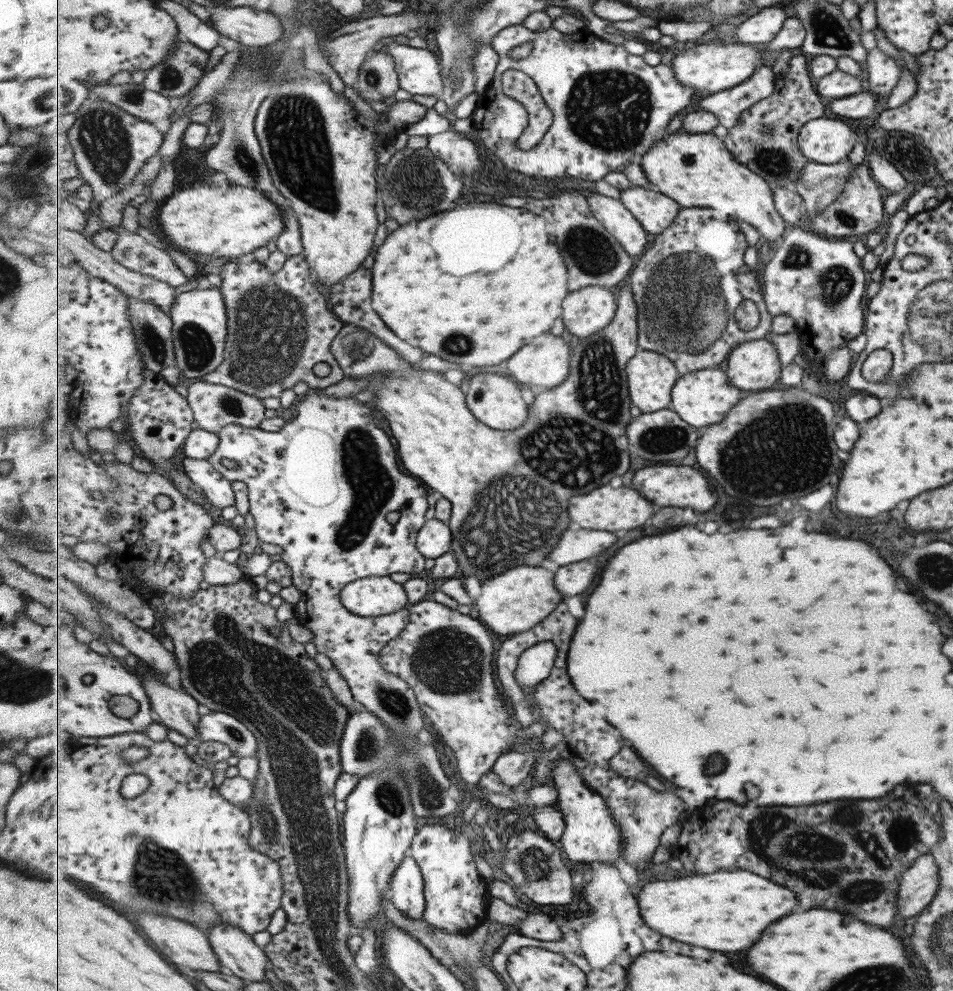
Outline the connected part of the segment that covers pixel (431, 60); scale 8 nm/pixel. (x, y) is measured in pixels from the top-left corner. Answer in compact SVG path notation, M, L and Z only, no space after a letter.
M384 42L375 49L386 51L393 56L403 90L411 95L423 94L441 99L445 91L444 75L439 57L433 52L427 48L414 48L405 44L384 48Z

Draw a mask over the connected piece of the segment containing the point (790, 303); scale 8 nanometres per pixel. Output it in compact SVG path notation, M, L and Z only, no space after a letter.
M790 228L778 243L773 258L765 263L762 278L767 310L774 317L787 314L795 320L798 334L803 340L802 350L807 357L808 368L822 376L827 354L831 354L835 348L845 346L847 340L859 336L863 330L861 296L865 292L865 274L859 266L859 258L851 250L851 242L827 240L811 230Z

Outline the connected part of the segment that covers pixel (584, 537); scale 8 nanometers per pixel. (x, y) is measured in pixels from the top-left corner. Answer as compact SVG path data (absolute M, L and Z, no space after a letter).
M567 530L563 534L563 544L555 550L555 556L551 556L553 562L565 566L573 562L581 562L587 558L595 558L609 550L619 538L613 532L605 530Z

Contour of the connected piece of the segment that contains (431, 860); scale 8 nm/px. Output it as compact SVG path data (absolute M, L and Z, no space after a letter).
M425 824L415 834L414 844L411 846L411 854L419 863L425 880L427 910L423 918L449 934L471 935L488 918L490 885L477 870L471 848L472 840L465 836L465 833L450 828L451 830L445 826Z

